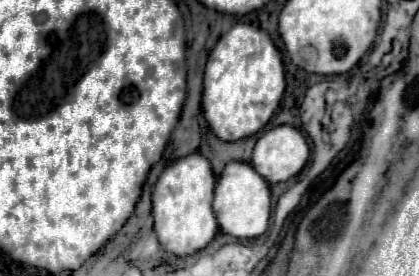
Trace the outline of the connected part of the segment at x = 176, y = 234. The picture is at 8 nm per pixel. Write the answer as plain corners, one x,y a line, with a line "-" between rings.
191,153
187,157
177,159
159,175
155,189
153,189
153,219
155,219
155,233
161,247
173,255
191,255
211,243
217,233
217,219
211,209
213,201
213,187
215,175
211,171
209,161
199,155

